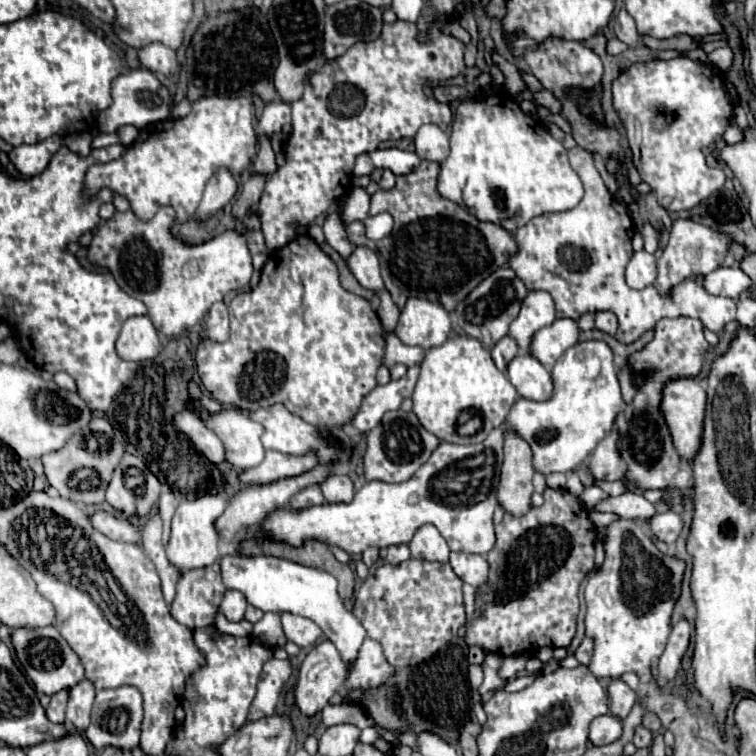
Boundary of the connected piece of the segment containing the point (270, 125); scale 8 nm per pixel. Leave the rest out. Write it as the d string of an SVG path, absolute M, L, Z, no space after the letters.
M276 99L266 105L256 125L256 131L258 135L272 135L272 133L278 133L284 123L290 123L290 103Z

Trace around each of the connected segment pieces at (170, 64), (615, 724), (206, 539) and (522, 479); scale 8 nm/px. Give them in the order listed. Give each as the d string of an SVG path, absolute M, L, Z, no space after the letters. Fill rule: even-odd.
M150 43L148 47L142 47L140 53L140 63L152 71L158 71L166 77L172 77L178 71L178 61L176 61L176 53L162 45L162 43Z
M600 715L590 723L592 745L608 745L622 737L622 721L614 715Z
M210 493L178 505L174 519L172 519L172 533L170 533L170 539L166 545L166 555L168 555L170 563L178 569L180 575L184 575L186 571L192 571L192 569L208 567L220 557L220 553L218 553L220 539L214 529L214 521L216 521L216 517L222 515L224 507L226 507L226 499L222 495L210 495Z
M518 435L504 437L504 465L498 483L498 503L510 515L524 515L532 497L532 451Z

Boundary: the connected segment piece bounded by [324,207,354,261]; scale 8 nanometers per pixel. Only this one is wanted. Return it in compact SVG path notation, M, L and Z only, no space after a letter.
M340 207L336 209L336 213L332 213L332 215L326 217L324 235L326 235L326 243L328 243L330 247L334 247L344 261L352 255L354 245L348 241L348 237L346 237L346 227L344 227L342 221L340 221Z

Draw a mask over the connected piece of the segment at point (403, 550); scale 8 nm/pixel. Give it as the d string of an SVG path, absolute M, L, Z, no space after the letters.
M394 545L394 547L388 547L388 553L386 553L386 561L392 563L392 565L398 565L398 563L404 563L410 559L410 551L408 551L408 545Z

